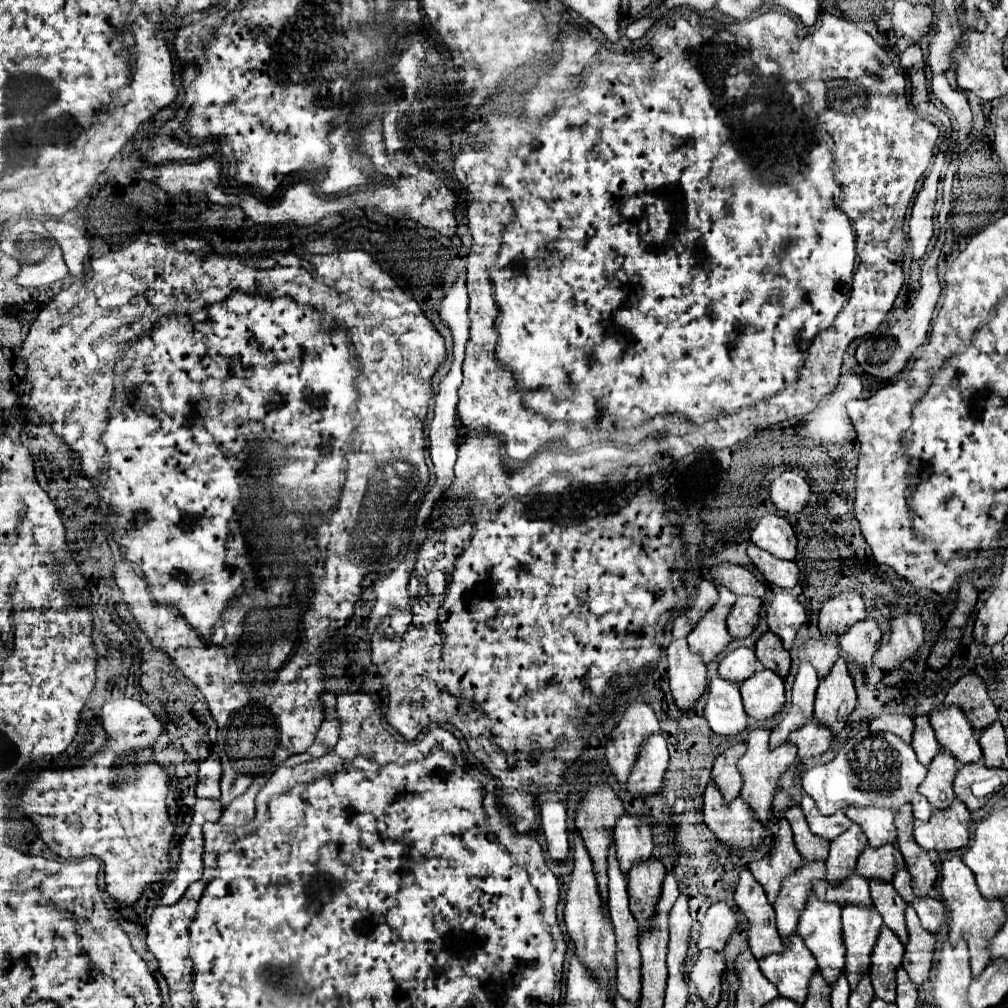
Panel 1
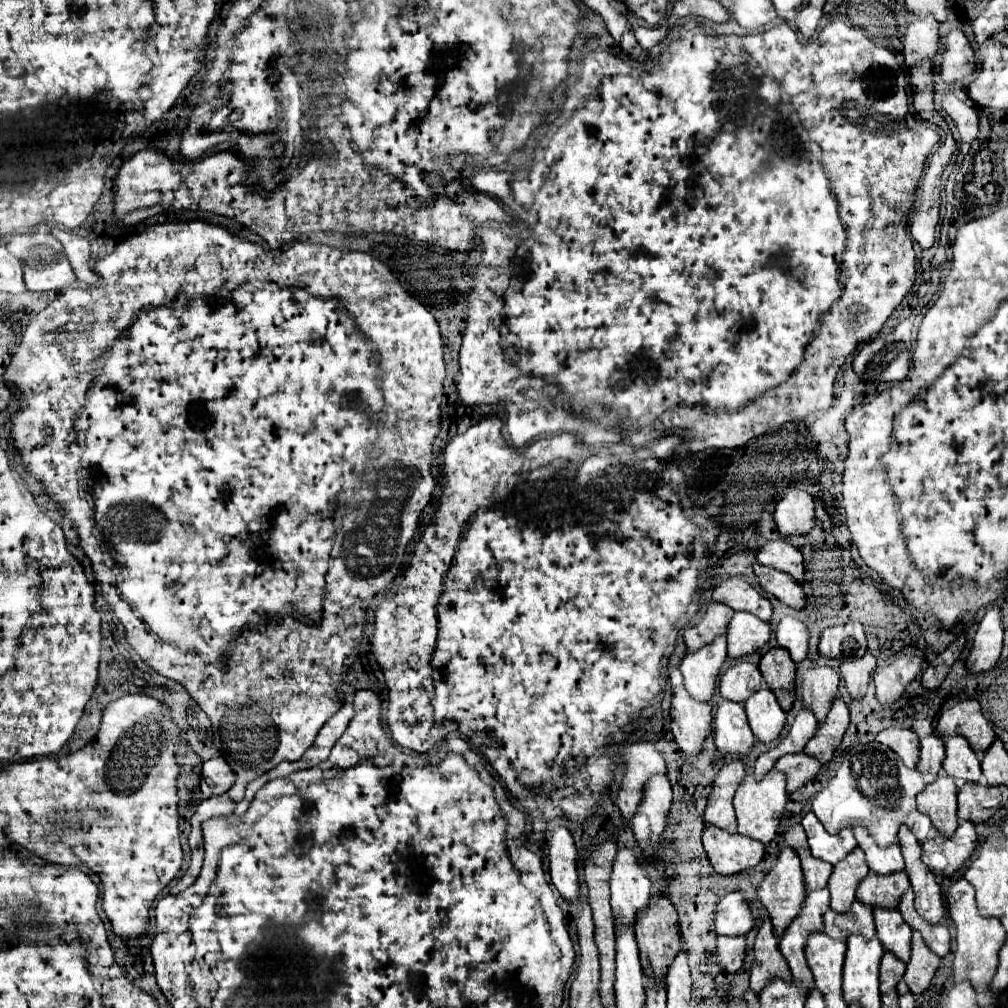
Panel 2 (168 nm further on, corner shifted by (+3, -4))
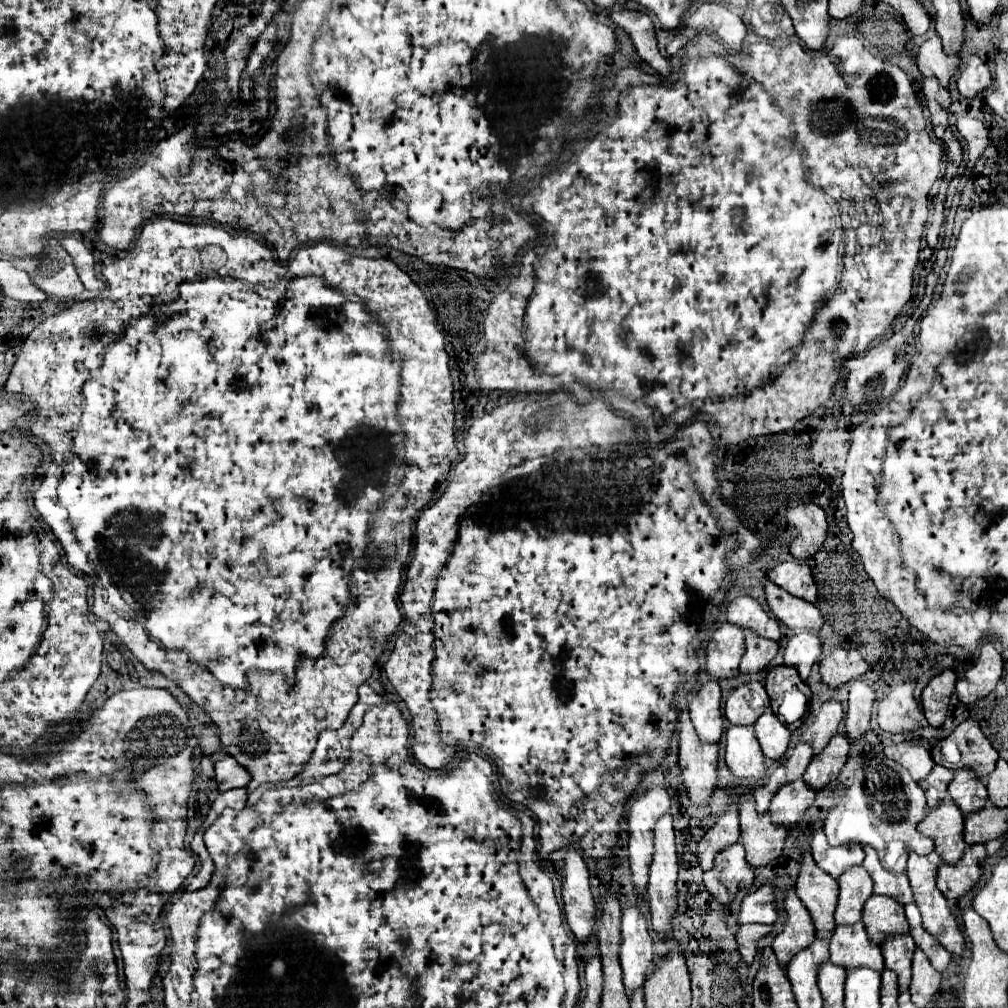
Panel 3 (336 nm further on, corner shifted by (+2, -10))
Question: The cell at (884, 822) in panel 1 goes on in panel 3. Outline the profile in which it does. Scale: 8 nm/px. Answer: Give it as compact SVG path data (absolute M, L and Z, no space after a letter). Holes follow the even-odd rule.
M865 847L863 867L869 871L869 875L873 879L873 893L893 897L901 905L913 903L913 893L911 893L907 875L893 875L889 871L885 871L873 847Z

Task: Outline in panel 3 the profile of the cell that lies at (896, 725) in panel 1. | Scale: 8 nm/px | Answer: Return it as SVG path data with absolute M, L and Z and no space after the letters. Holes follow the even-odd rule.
M899 743L899 745L889 745L885 747L885 755L899 765L903 765L915 781L923 781L931 769L933 769L933 759L929 749L921 745L911 745L911 743Z

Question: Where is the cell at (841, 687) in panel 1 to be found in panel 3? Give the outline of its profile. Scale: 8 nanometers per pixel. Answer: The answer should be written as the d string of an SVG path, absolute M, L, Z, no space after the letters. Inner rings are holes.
M835 735L823 749L823 753L813 757L811 765L803 775L805 785L811 785L813 791L825 789L831 781L837 779L839 771L847 761L847 753L849 753L849 741L843 735Z

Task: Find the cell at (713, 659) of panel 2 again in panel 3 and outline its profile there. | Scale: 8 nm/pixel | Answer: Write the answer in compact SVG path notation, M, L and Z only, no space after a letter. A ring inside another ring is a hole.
M717 681L705 683L699 691L691 695L689 717L701 741L719 743L723 735L723 715L721 715L721 689Z

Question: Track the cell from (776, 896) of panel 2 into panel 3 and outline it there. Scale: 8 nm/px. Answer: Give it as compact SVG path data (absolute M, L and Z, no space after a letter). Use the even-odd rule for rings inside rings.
M795 889L787 891L785 909L787 909L787 925L771 945L781 967L785 967L791 961L797 949L805 949L805 945L809 945L809 941L815 939L813 919L805 909L805 905L801 903L801 899L795 895Z

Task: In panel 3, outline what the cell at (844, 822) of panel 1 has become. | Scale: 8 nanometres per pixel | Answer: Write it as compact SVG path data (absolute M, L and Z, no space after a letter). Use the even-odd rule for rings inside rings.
M823 831L815 833L813 843L811 843L811 853L813 853L817 867L835 879L839 879L841 873L845 873L845 869L849 869L853 865L861 865L861 861L865 859L861 845L851 843L851 845L831 847L827 843L827 837Z

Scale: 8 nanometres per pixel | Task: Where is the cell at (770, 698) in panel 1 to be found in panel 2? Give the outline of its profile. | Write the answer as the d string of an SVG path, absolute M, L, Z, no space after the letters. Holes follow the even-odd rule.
M762 687L756 693L752 693L752 697L746 699L744 709L756 739L770 743L784 729L786 711L778 705L776 695L768 687Z

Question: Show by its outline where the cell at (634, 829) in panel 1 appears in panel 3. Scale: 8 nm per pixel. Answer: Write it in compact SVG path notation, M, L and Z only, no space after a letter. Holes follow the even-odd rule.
M629 905L621 917L621 967L623 983L629 995L629 989L641 989L647 977L653 973L653 939L647 931L647 919L641 915L637 905Z

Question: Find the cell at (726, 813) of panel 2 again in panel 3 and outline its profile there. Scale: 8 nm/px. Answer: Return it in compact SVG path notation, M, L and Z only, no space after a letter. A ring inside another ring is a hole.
M741 795L731 797L729 809L719 817L715 827L707 829L707 833L699 841L697 857L699 857L699 865L703 871L709 871L713 867L715 855L721 853L721 849L727 849L729 845L737 843L739 839L739 811L737 811L739 799Z

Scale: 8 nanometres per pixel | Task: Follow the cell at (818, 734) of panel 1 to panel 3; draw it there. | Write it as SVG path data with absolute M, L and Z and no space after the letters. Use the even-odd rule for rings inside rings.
M797 779L795 783L789 783L785 787L781 787L769 807L769 815L771 821L775 821L775 825L791 829L797 823L801 823L803 813L813 805L815 801L815 793L813 789L809 789L803 779Z

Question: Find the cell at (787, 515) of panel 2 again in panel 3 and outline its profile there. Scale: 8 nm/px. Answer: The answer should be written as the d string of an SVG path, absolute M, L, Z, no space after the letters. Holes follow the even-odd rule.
M805 503L789 509L787 521L797 529L797 537L791 543L791 555L795 559L813 557L827 537L825 511L815 503Z

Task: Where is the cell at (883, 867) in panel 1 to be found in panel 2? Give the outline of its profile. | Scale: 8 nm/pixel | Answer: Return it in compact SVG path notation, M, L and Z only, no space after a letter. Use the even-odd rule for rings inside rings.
M900 871L900 875L866 875L858 889L856 897L862 903L868 903L872 907L896 907L900 895L910 887L906 871Z

